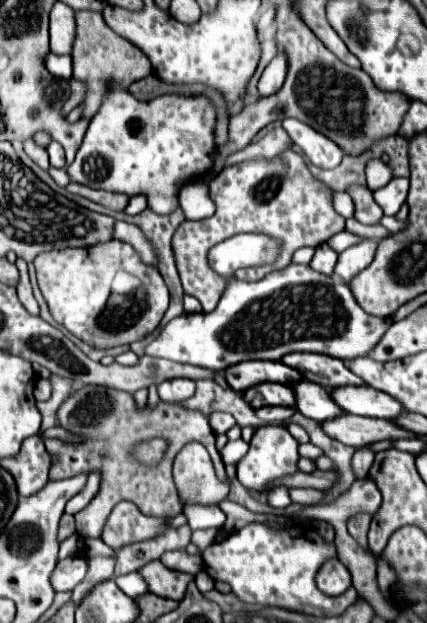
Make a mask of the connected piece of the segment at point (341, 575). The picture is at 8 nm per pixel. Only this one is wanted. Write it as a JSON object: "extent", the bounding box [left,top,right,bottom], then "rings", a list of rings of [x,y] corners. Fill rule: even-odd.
{"extent":[316,560,352,596],"rings":[[[328,560],[320,568],[320,572],[316,576],[316,584],[324,594],[340,596],[352,584],[352,578],[350,578],[348,568],[340,560]]]}

